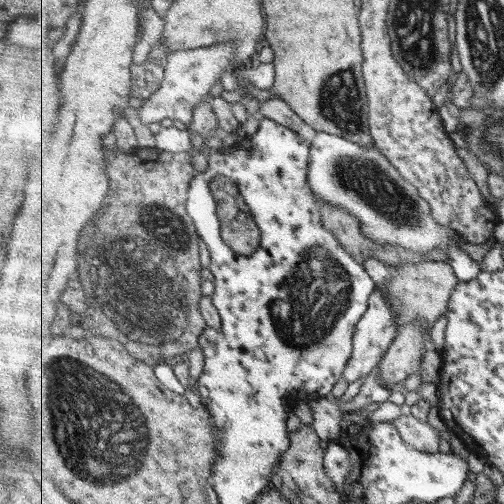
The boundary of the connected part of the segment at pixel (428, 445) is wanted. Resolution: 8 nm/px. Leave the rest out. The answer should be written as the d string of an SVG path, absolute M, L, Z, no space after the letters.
M400 415L393 423L398 426L399 433L409 446L423 452L439 453L441 434L431 424L421 422L412 415Z

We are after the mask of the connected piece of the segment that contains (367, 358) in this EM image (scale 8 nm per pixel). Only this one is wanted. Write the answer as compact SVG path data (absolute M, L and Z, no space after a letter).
M375 288L375 292L371 294L369 308L356 326L354 332L354 353L344 370L344 378L347 378L350 384L358 381L359 378L369 376L371 370L377 368L377 365L383 360L387 350L391 347L391 344L398 335L398 322L399 312L391 304L389 296L383 290Z

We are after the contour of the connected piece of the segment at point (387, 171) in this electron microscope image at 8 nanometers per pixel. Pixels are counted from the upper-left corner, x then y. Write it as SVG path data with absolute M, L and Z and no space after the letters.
M319 132L312 140L309 165L307 177L318 203L339 207L357 216L370 240L376 240L380 245L388 243L388 247L397 245L417 255L426 255L433 247L440 247L445 250L446 260L453 266L460 282L473 281L485 271L482 264L453 242L455 238L465 240L463 235L434 220L430 204L419 195L418 187L407 182L377 146L367 148L342 135Z

